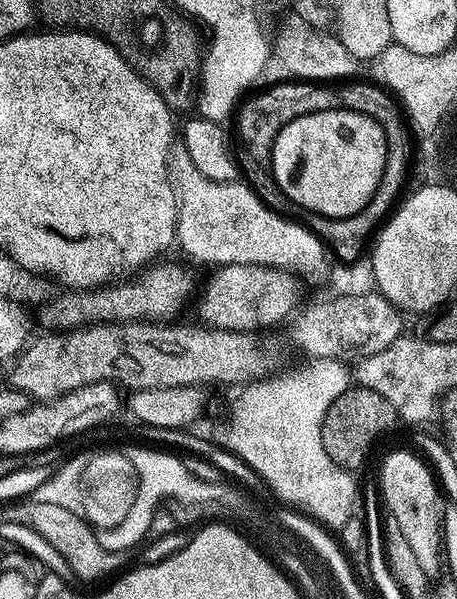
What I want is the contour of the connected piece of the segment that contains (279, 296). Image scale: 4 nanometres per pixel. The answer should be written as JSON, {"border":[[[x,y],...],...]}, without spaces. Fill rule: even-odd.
{"border":[[[262,265],[217,266],[200,295],[199,322],[217,331],[255,331],[272,329],[288,314],[296,303],[297,280],[287,272]]]}

